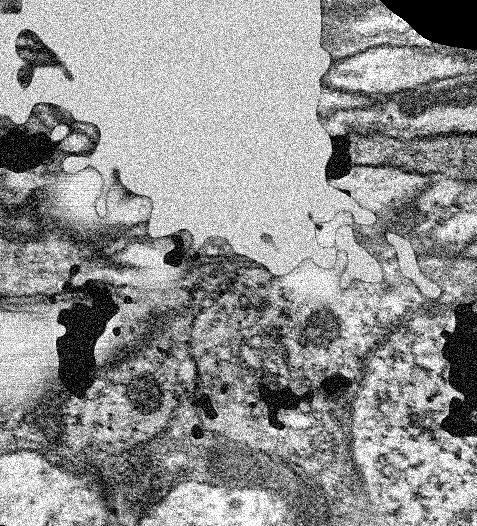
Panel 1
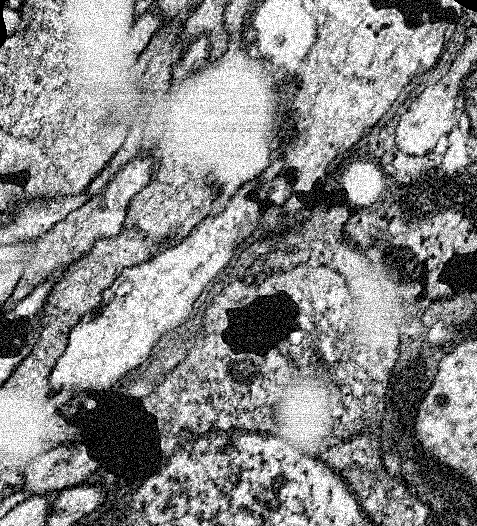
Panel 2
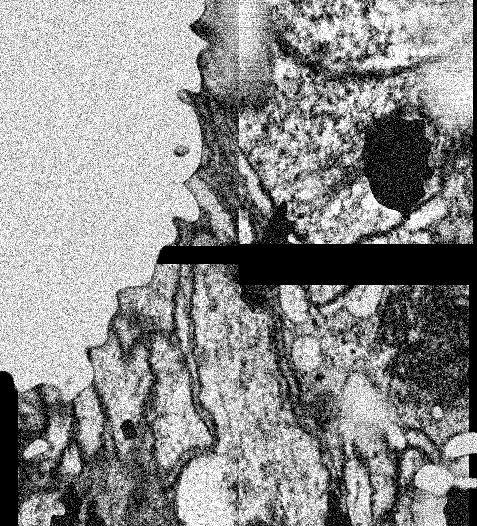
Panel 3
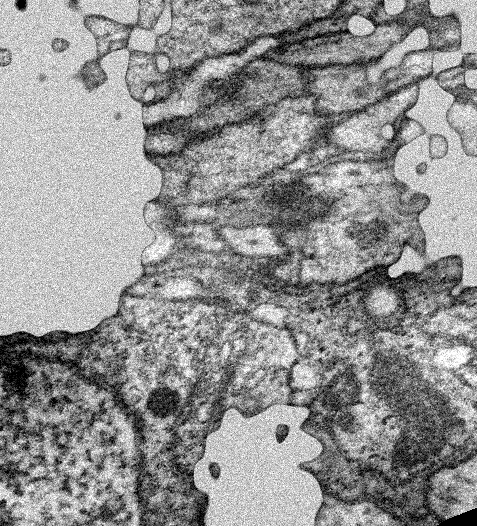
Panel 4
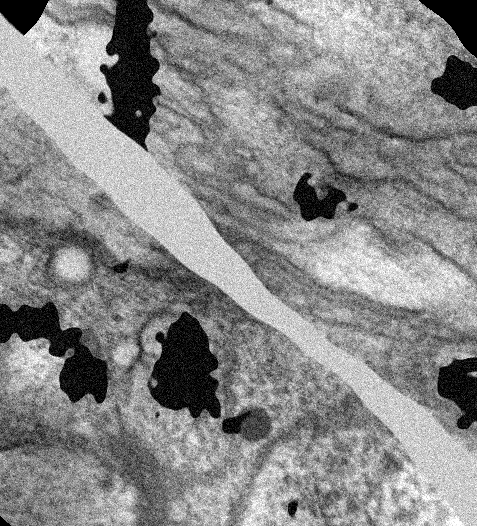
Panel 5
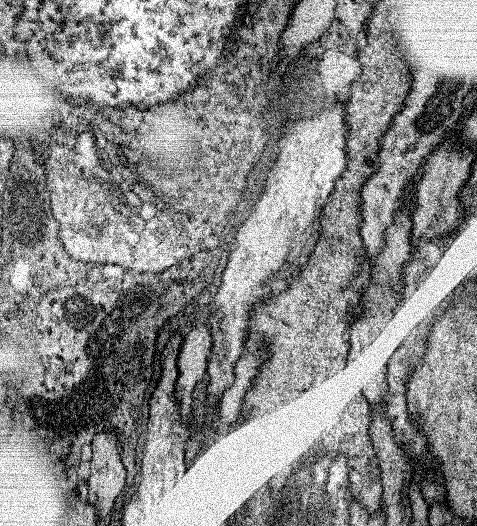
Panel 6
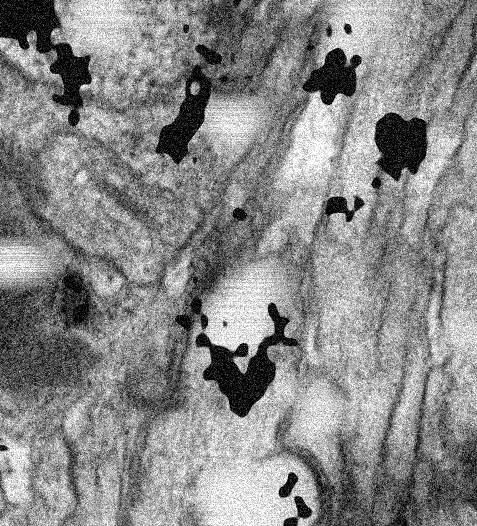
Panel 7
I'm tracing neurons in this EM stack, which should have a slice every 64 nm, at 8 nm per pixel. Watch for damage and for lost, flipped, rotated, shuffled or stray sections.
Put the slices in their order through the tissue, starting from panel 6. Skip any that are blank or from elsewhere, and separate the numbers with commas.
6, 1, 2, 5, 4, 7, 3

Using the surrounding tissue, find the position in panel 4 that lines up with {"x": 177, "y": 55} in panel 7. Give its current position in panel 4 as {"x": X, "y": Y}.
{"x": 65, "y": 394}

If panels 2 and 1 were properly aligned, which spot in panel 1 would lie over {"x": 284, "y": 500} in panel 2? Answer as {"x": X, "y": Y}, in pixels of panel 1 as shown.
{"x": 406, "y": 435}

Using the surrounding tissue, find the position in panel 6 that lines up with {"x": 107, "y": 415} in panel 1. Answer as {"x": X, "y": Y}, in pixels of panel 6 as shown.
{"x": 52, "y": 348}

